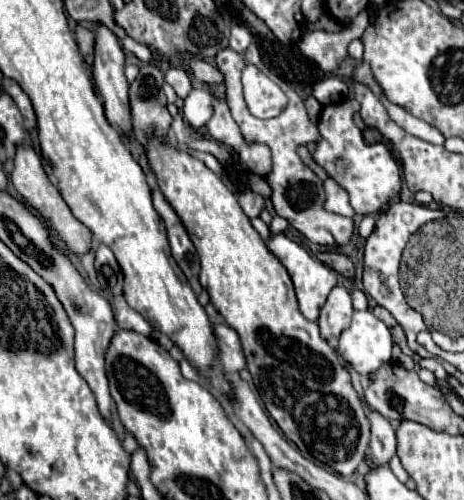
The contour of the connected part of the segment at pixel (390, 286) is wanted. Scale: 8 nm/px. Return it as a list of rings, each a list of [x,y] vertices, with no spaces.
[[[392,202],[388,206],[388,210],[384,210],[380,214],[380,218],[376,220],[376,228],[374,232],[368,236],[366,240],[366,252],[364,252],[364,290],[366,294],[382,308],[386,308],[394,318],[396,322],[402,326],[406,338],[408,338],[408,346],[412,352],[416,352],[418,356],[422,358],[428,358],[428,352],[416,342],[416,334],[420,330],[424,330],[424,322],[422,322],[422,316],[412,310],[406,300],[404,300],[404,294],[400,290],[400,284],[398,284],[398,264],[400,264],[400,256],[402,256],[402,250],[408,242],[408,238],[416,232],[416,228],[422,228],[426,222],[430,220],[438,220],[438,218],[444,218],[444,210],[432,210],[432,208],[426,208],[426,206],[420,206],[420,204],[408,204],[408,202]]]

